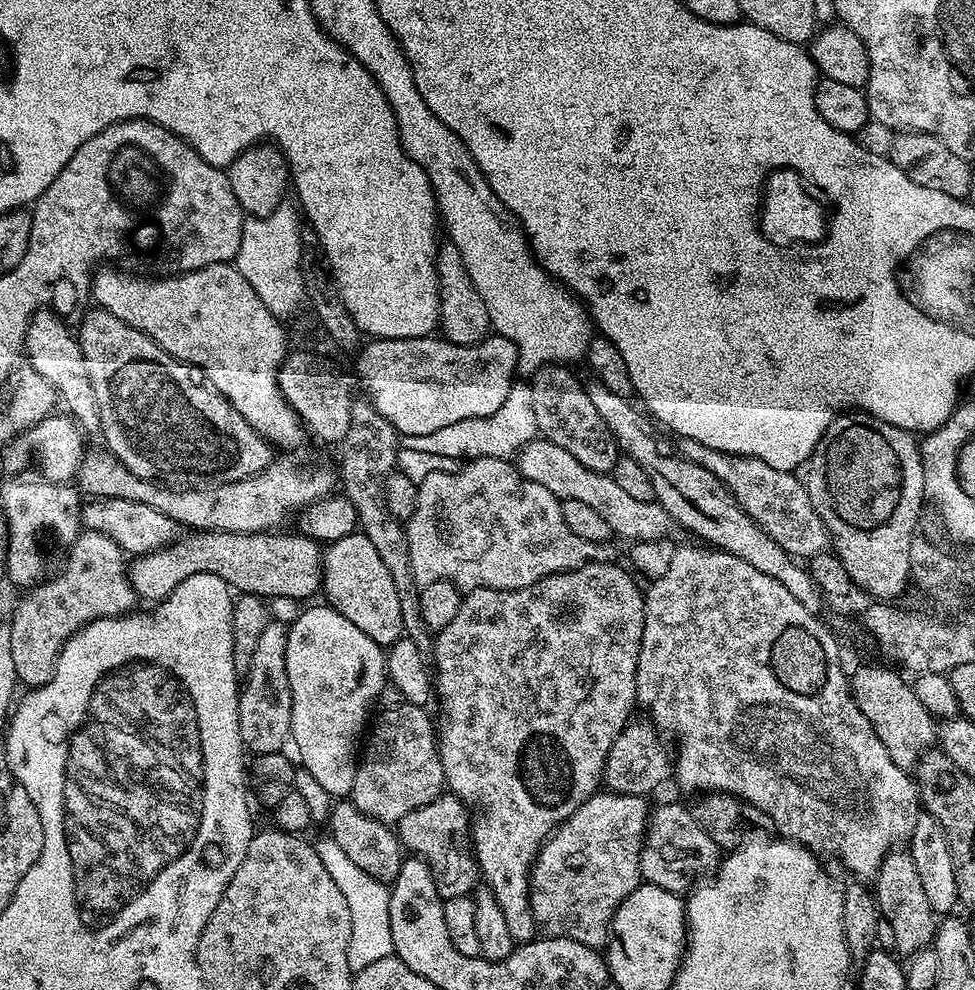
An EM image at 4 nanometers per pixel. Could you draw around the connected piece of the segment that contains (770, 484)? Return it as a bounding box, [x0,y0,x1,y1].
[679,439,829,558]

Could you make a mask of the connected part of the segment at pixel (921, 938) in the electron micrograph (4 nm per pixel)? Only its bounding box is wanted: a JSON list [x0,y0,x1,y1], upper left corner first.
[874,850,938,958]

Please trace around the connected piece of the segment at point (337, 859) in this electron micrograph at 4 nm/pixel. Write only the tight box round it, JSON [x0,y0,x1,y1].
[314,838,393,973]

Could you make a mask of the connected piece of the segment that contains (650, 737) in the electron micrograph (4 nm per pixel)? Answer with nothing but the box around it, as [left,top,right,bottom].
[604,719,674,797]

